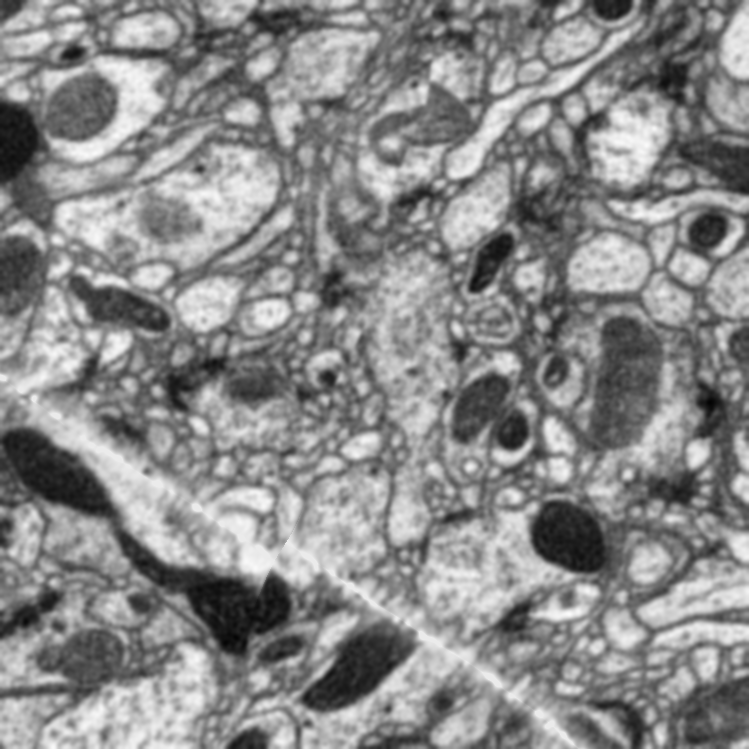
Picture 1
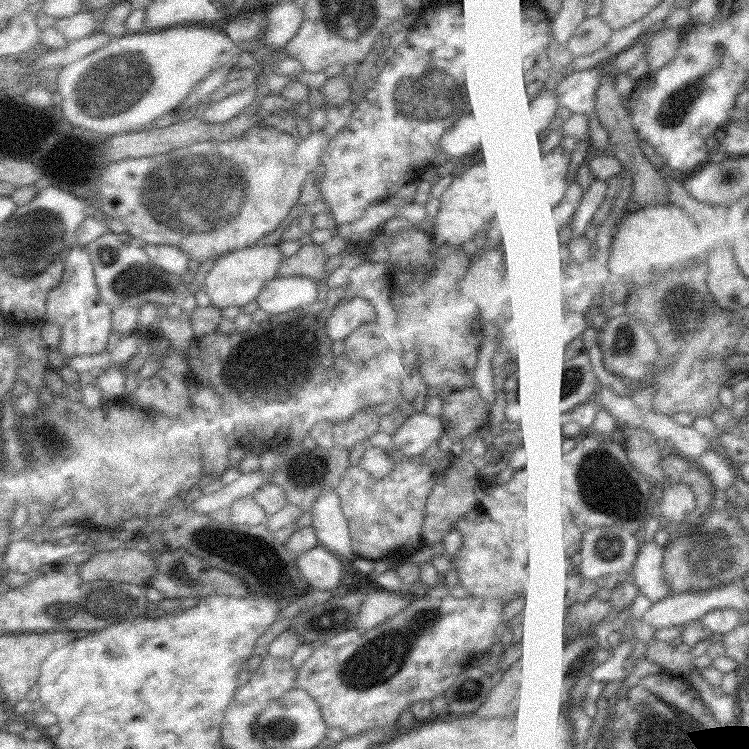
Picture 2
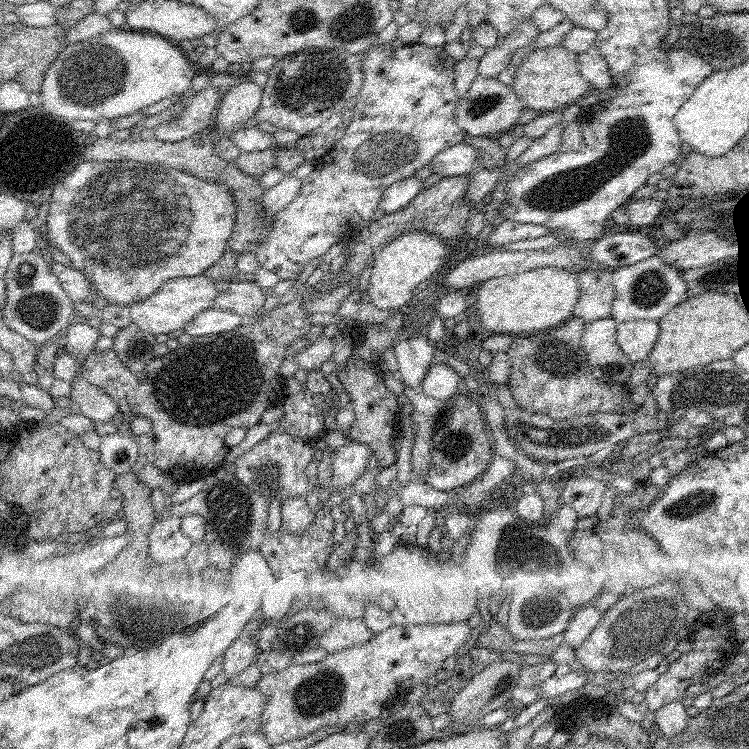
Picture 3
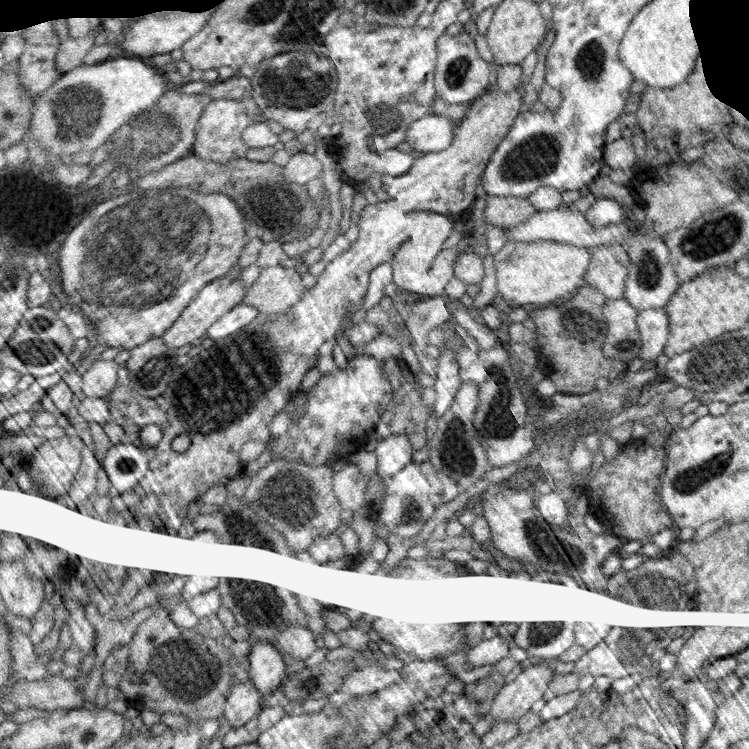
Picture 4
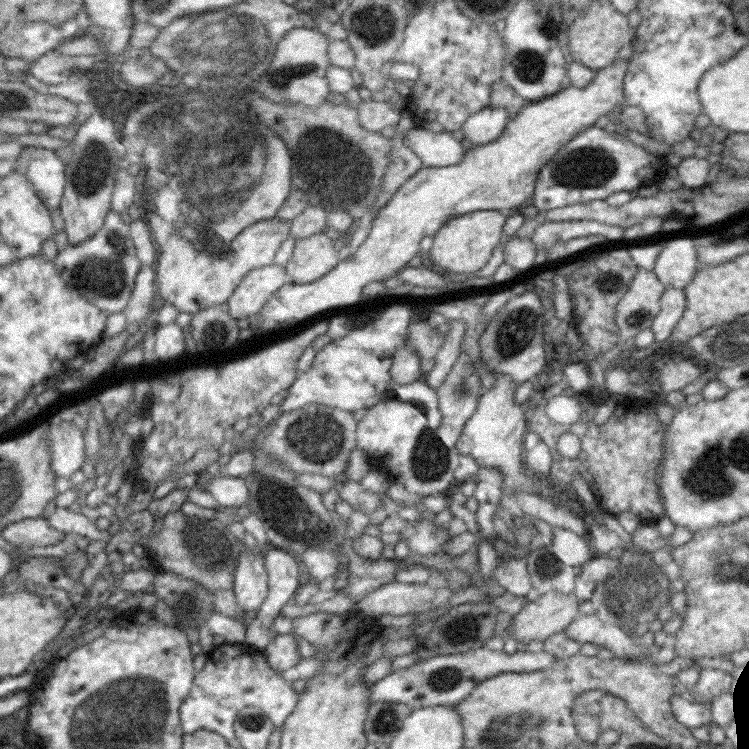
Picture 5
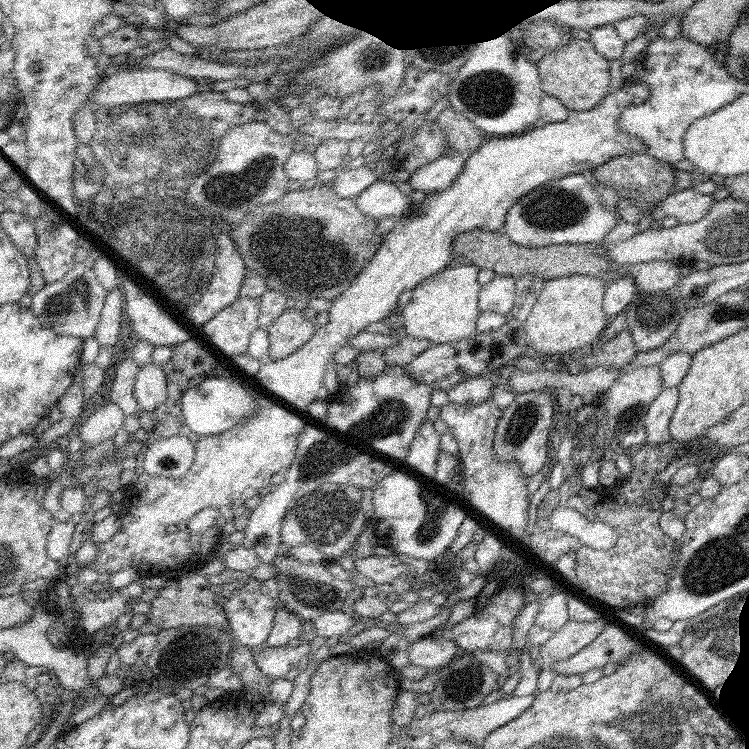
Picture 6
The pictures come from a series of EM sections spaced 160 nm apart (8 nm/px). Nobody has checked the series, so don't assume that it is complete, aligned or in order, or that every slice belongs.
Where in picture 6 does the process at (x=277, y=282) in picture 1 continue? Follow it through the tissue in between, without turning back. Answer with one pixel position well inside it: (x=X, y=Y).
(x=289, y=332)

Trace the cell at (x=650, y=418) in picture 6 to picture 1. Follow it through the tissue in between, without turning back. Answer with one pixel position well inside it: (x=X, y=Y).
(x=691, y=270)

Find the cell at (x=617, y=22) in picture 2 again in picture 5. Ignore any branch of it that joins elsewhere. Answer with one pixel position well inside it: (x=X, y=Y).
(x=596, y=36)

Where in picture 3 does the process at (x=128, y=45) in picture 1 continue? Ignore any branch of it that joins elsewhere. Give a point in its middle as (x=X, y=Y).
(x=173, y=19)

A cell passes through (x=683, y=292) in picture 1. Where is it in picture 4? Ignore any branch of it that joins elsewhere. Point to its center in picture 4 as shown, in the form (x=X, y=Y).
(x=622, y=344)

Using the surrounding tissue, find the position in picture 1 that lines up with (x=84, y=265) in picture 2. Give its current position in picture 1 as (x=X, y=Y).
(x=56, y=298)

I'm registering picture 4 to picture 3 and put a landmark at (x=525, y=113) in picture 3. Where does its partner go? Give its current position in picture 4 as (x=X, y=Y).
(x=497, y=72)

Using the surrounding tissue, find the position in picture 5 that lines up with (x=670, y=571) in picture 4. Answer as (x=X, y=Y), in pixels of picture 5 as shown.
(x=660, y=560)

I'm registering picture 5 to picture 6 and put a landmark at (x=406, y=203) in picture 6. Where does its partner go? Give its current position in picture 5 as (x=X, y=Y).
(x=442, y=149)

